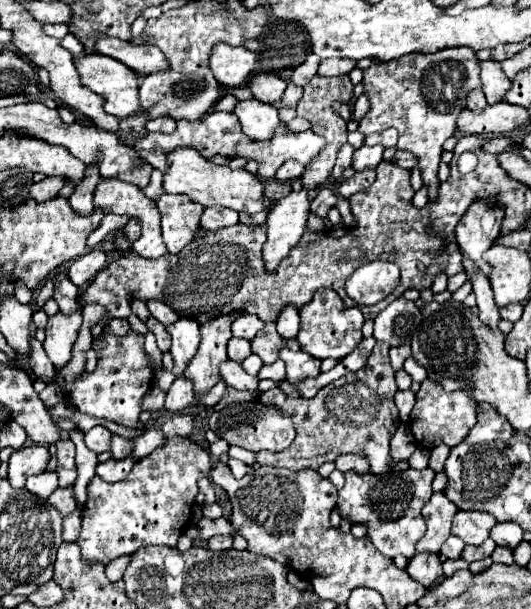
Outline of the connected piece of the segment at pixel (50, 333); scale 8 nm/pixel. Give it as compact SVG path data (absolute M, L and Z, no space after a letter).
M57 313L55 317L49 317L47 323L47 337L43 341L43 347L57 367L57 371L65 369L69 359L71 359L71 347L77 339L77 331L81 327L81 315L61 315Z

